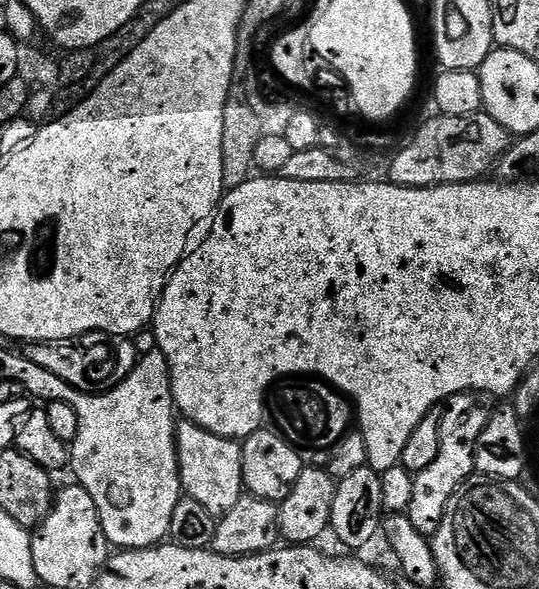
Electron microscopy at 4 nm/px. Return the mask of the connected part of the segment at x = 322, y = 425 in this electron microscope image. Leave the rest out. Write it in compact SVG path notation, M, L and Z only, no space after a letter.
M294 375L278 380L267 397L267 413L278 433L301 451L332 450L339 438L350 432L355 409L348 396L328 381L313 375Z

